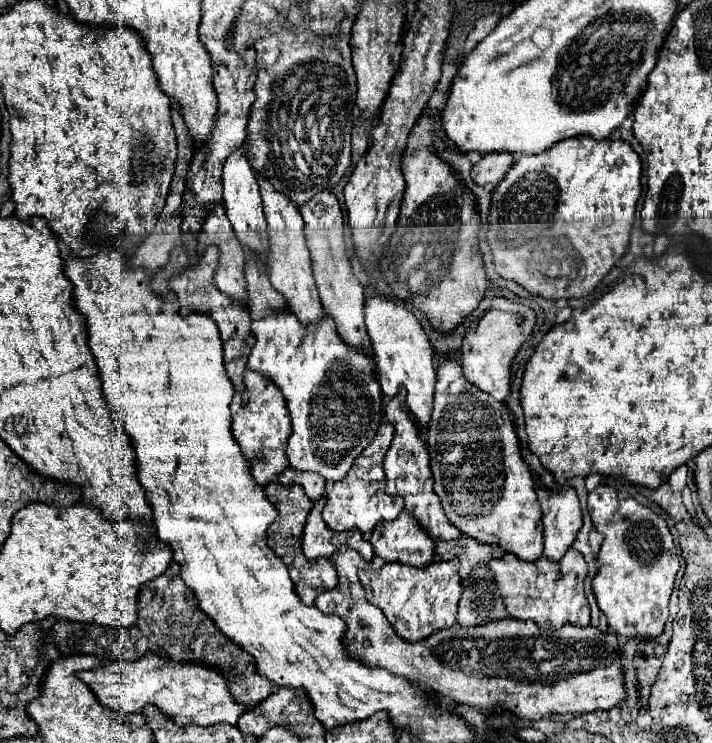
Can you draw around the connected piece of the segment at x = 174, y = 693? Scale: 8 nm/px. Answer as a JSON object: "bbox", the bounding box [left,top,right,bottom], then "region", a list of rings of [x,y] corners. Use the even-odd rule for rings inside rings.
{"bbox":[78,653,242,725],"region":[[[146,653],[142,659],[136,661],[112,661],[104,663],[102,667],[90,669],[90,671],[78,671],[78,677],[90,687],[90,691],[96,695],[98,703],[102,707],[110,707],[122,715],[138,713],[146,705],[156,705],[162,715],[172,719],[178,725],[214,725],[214,723],[230,723],[236,725],[238,717],[242,715],[242,707],[230,699],[230,691],[226,691],[226,679],[218,675],[218,671],[210,671],[210,667],[186,667],[182,663],[170,663],[158,655]]]}

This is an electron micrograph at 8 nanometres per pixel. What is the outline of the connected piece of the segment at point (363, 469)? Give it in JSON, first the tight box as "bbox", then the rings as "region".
{"bbox":[322,423,402,537],"region":[[[384,423],[378,429],[378,435],[374,437],[374,443],[370,443],[370,447],[366,447],[366,451],[362,451],[362,455],[358,455],[354,467],[350,469],[350,475],[346,475],[346,479],[338,481],[332,485],[328,497],[326,497],[326,505],[322,511],[322,519],[328,525],[328,529],[332,531],[350,531],[350,529],[360,529],[364,533],[364,537],[368,537],[372,533],[372,529],[376,527],[376,523],[380,521],[394,521],[402,507],[402,499],[390,499],[390,495],[384,493],[386,487],[386,475],[384,475],[384,455],[392,443],[392,433],[394,427],[390,427],[388,423]]]}

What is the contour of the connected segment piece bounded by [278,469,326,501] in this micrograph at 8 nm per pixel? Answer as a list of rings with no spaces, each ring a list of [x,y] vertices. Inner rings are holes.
[[[286,469],[278,481],[282,485],[302,485],[302,489],[306,491],[306,495],[312,501],[318,501],[320,497],[326,497],[326,479],[322,479],[320,475],[308,473],[308,471],[290,471]]]

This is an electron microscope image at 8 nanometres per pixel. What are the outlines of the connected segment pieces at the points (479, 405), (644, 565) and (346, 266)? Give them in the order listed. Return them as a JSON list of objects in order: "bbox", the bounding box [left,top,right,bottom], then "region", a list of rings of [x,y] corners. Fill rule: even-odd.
[{"bbox":[426,355,542,561],"region":[[[458,355],[438,357],[438,381],[434,393],[434,411],[430,427],[426,433],[430,467],[434,473],[434,491],[442,501],[442,509],[452,525],[456,525],[464,535],[476,539],[478,543],[496,543],[506,553],[516,555],[522,561],[534,561],[542,555],[542,513],[536,499],[534,481],[528,465],[524,463],[518,447],[518,437],[510,421],[510,413],[504,403],[490,399],[490,395],[470,387],[462,379],[462,367],[456,361]]]},{"bbox":[587,485,678,639],"region":[[[598,485],[592,493],[588,493],[587,509],[590,511],[592,523],[596,530],[604,535],[604,541],[598,551],[600,569],[592,581],[592,593],[614,633],[622,637],[656,639],[664,631],[664,623],[668,619],[668,599],[672,595],[674,579],[678,573],[678,553],[666,521],[650,509],[642,509],[642,513],[634,517],[635,502],[633,498],[618,499],[617,491],[608,485]]]},{"bbox":[300,191,372,357],"region":[[[320,191],[318,195],[314,195],[314,199],[310,199],[300,207],[300,213],[306,223],[304,233],[312,255],[312,271],[314,271],[314,281],[320,293],[322,307],[326,315],[334,319],[340,339],[350,347],[362,347],[368,353],[368,357],[372,357],[372,345],[364,325],[364,295],[360,283],[352,275],[352,267],[346,257],[344,217],[338,199],[330,191]]]}]

